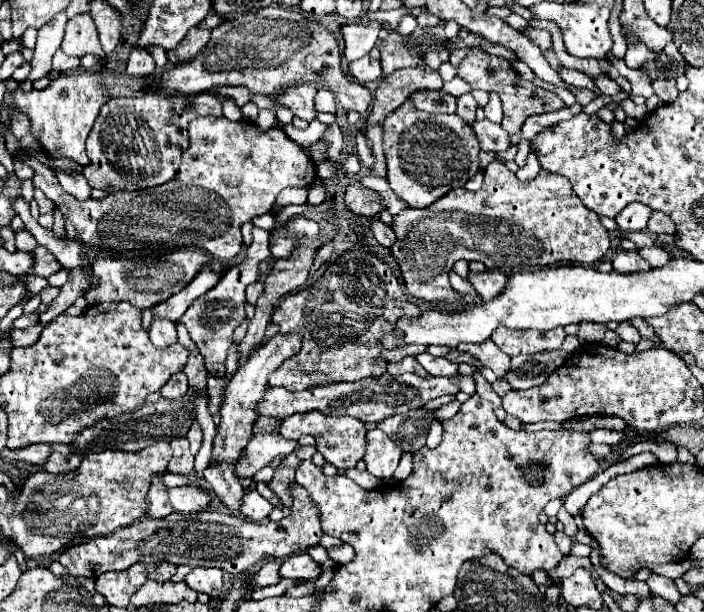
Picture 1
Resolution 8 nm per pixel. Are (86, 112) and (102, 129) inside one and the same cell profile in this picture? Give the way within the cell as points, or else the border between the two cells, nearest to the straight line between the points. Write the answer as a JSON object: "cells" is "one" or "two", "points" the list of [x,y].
{"cells":"two","points":[[84,167],[90,162],[90,158],[86,153],[87,138],[103,104],[107,103],[111,96]]}

